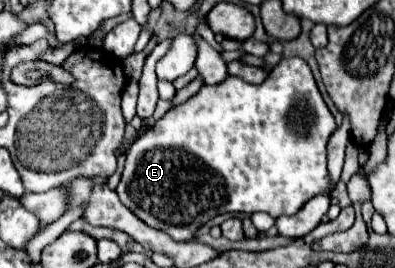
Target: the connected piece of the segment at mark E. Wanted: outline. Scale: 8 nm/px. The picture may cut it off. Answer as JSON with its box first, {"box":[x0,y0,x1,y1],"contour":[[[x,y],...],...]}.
{"box":[117,56,337,242],"contour":[[[297,56],[293,58],[281,58],[281,62],[269,72],[269,76],[265,78],[263,84],[249,84],[241,78],[235,76],[227,76],[223,82],[215,84],[215,86],[201,86],[201,90],[191,96],[187,102],[173,106],[163,118],[159,118],[155,122],[153,128],[149,128],[143,136],[139,136],[135,140],[135,144],[127,150],[127,160],[125,160],[125,170],[121,176],[121,182],[117,186],[117,194],[121,198],[121,202],[137,216],[141,218],[147,226],[161,230],[165,234],[169,234],[173,240],[177,242],[185,242],[191,240],[195,236],[195,232],[209,222],[211,218],[225,214],[225,212],[245,212],[245,214],[253,214],[253,212],[267,212],[273,218],[279,218],[281,214],[291,216],[297,214],[297,210],[315,194],[329,190],[329,178],[327,178],[327,140],[331,136],[331,132],[337,128],[333,114],[329,112],[327,104],[323,102],[323,96],[315,84],[313,72],[309,68],[309,64]]]}

